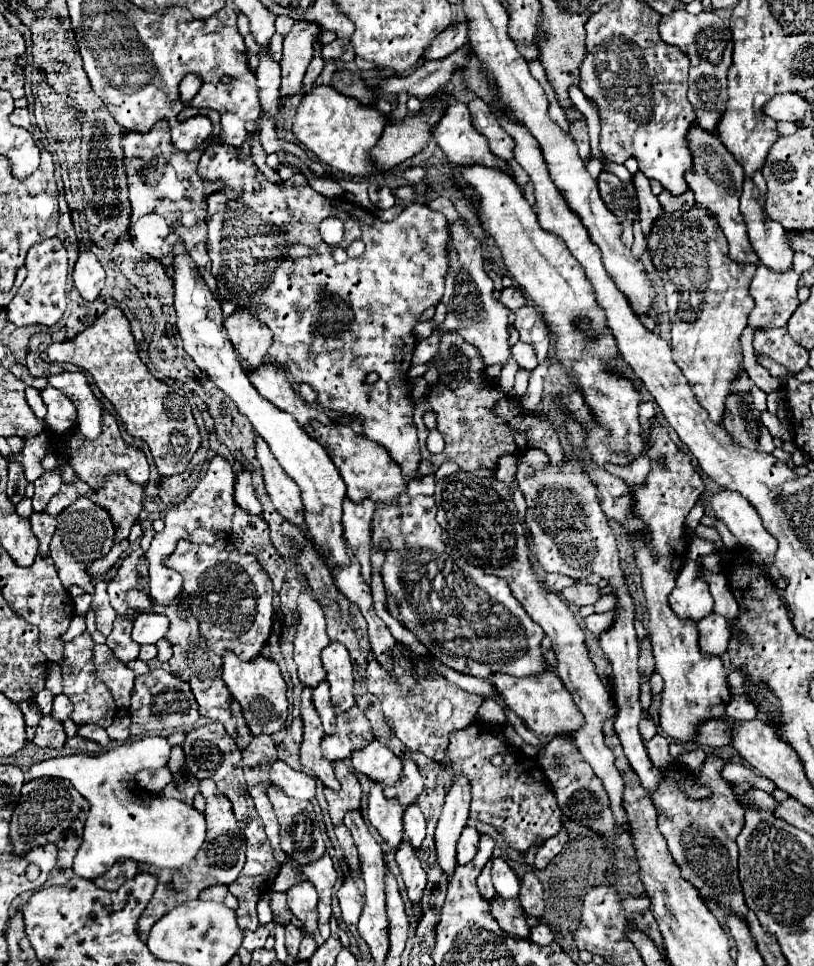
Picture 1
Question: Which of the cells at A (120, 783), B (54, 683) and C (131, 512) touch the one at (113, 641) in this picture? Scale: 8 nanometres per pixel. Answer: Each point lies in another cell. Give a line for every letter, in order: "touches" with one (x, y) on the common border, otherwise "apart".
A: apart
B: apart
C: apart

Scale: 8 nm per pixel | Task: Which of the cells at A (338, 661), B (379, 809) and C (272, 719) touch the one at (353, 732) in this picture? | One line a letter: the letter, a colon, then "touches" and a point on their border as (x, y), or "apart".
A: touches (346, 710)
B: apart
C: apart

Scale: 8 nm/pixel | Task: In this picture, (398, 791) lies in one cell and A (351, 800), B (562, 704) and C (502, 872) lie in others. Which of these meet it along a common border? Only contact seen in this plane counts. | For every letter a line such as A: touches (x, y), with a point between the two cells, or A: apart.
A: apart
B: apart
C: apart

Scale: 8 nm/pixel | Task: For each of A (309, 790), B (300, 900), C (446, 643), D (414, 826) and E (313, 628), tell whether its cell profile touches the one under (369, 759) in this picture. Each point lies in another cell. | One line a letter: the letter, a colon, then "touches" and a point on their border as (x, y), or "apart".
A: apart
B: apart
C: apart
D: apart
E: apart

